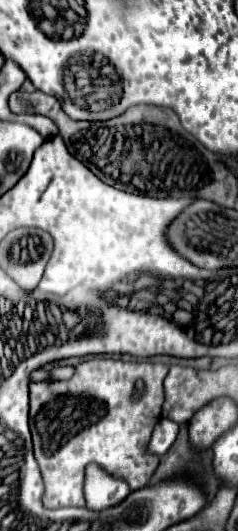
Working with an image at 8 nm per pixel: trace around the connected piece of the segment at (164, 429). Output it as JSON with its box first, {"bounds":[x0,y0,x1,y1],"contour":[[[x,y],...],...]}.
{"bounds":[147,418,179,456],"contour":[[[163,418],[163,420],[155,426],[153,436],[151,436],[151,442],[149,442],[147,448],[149,448],[153,454],[159,454],[159,456],[165,454],[165,452],[171,448],[171,444],[175,442],[175,438],[177,438],[177,430],[179,430],[179,426],[177,426],[175,422]]]}

